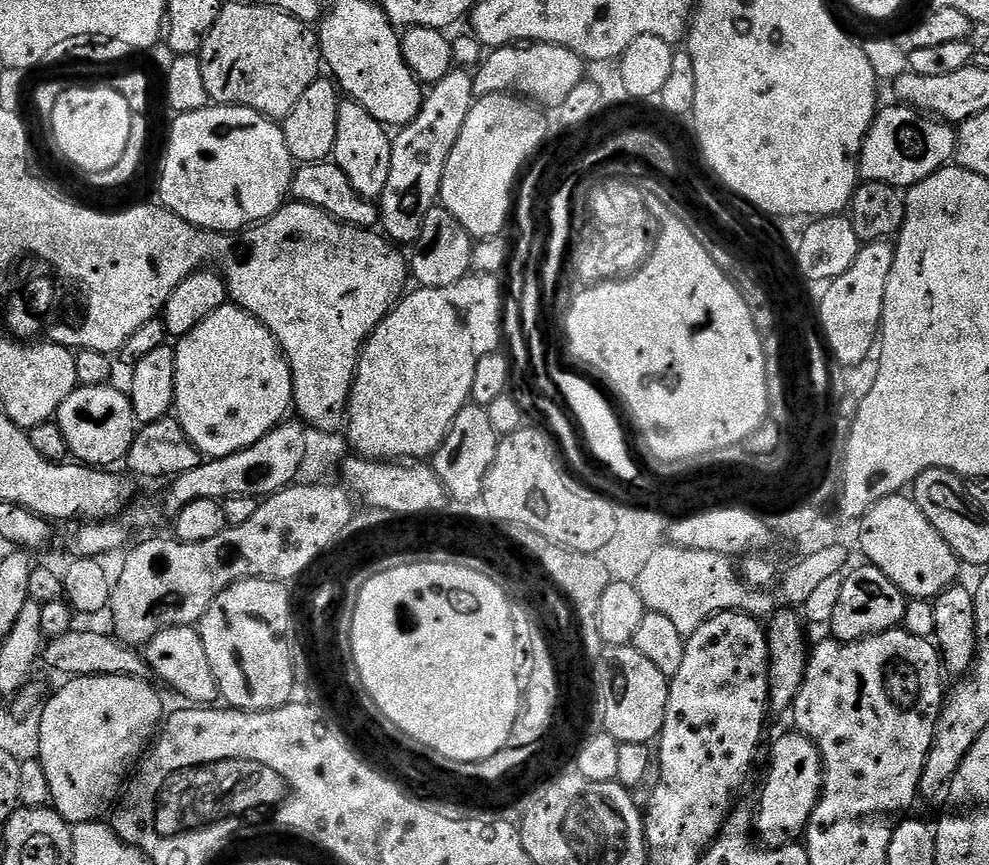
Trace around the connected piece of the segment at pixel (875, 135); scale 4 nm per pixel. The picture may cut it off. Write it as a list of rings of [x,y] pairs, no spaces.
[[[899,102],[893,108],[881,107],[860,147],[858,176],[861,181],[882,182],[891,188],[907,190],[930,178],[939,168],[949,167],[956,155],[957,129],[915,108]]]

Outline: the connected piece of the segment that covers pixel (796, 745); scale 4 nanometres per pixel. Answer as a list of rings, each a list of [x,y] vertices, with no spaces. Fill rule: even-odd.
[[[789,730],[772,744],[768,777],[760,792],[760,805],[754,808],[754,832],[766,848],[781,848],[797,843],[807,833],[810,814],[824,789],[824,763],[816,743],[801,732]]]

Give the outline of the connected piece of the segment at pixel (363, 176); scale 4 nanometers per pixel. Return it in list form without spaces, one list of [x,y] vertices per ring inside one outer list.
[[[345,99],[338,110],[338,138],[334,138],[331,159],[342,170],[350,186],[365,200],[379,201],[386,190],[386,178],[390,178],[390,154],[392,136],[385,125],[362,110],[353,100]]]

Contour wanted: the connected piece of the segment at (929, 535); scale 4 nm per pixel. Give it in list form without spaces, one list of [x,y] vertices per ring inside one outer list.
[[[897,494],[880,500],[862,517],[859,524],[863,559],[878,570],[882,570],[882,574],[886,574],[886,578],[890,578],[890,582],[894,582],[894,586],[898,586],[898,590],[902,590],[905,597],[933,601],[957,583],[956,575],[959,574],[960,568],[962,569],[962,561],[950,550],[950,546],[946,546],[942,534],[938,534],[938,530],[930,526],[926,514],[922,514],[922,510],[911,495]]]

